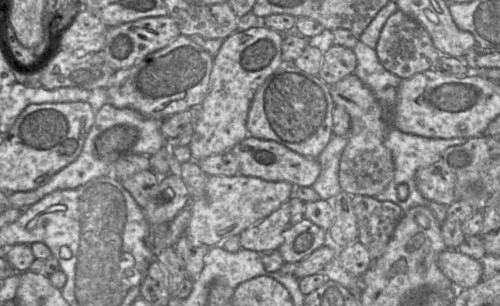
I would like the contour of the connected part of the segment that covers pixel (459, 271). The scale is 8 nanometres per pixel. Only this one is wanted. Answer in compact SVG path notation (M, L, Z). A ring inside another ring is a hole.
M444 250L437 263L442 273L458 290L472 288L482 281L482 263L457 250Z

